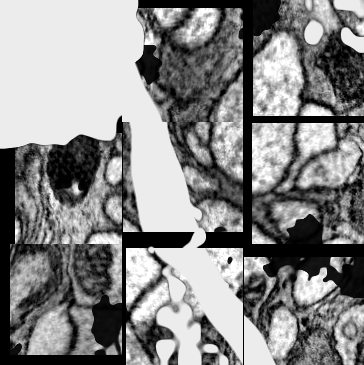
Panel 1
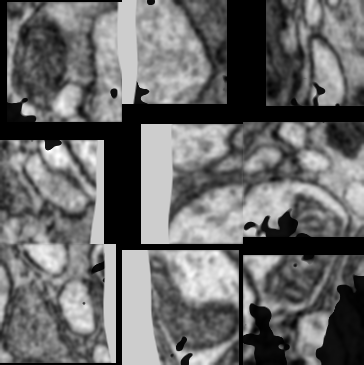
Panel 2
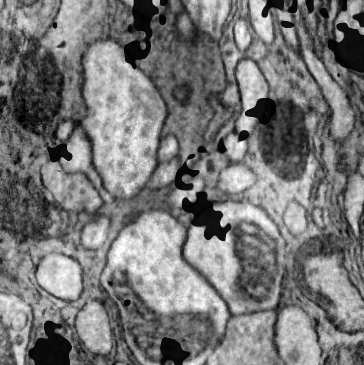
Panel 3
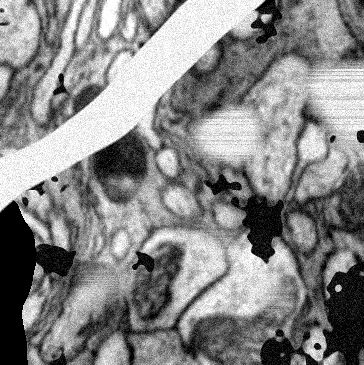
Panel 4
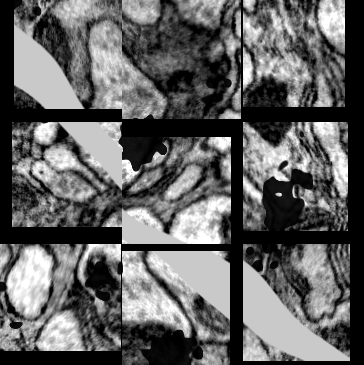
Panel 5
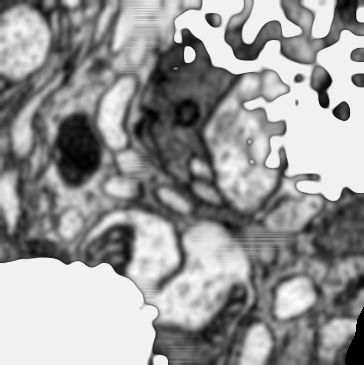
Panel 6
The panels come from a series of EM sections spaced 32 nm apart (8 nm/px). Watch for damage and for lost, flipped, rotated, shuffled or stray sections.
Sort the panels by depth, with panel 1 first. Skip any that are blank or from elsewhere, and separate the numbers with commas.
1, 4, 3, 6, 5, 2

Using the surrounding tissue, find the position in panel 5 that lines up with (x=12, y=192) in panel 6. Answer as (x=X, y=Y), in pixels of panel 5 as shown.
(x=338, y=167)

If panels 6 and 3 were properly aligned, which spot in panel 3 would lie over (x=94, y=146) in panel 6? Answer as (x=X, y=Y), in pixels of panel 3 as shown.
(x=266, y=135)

